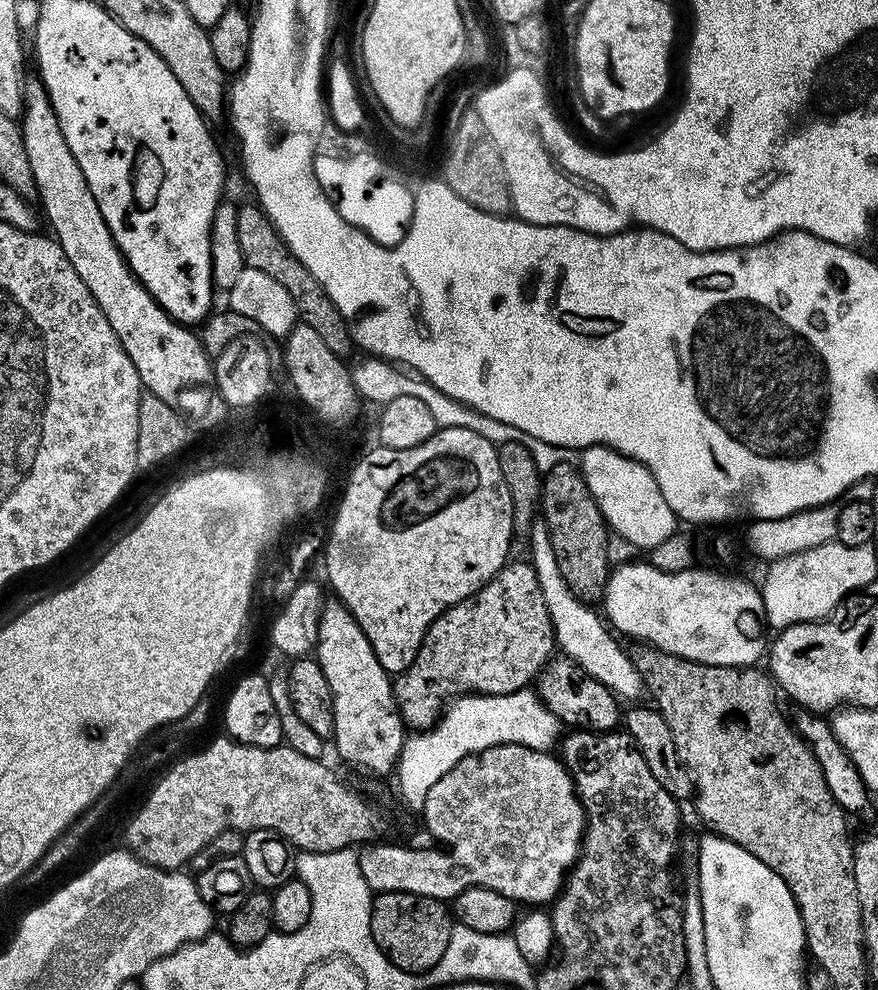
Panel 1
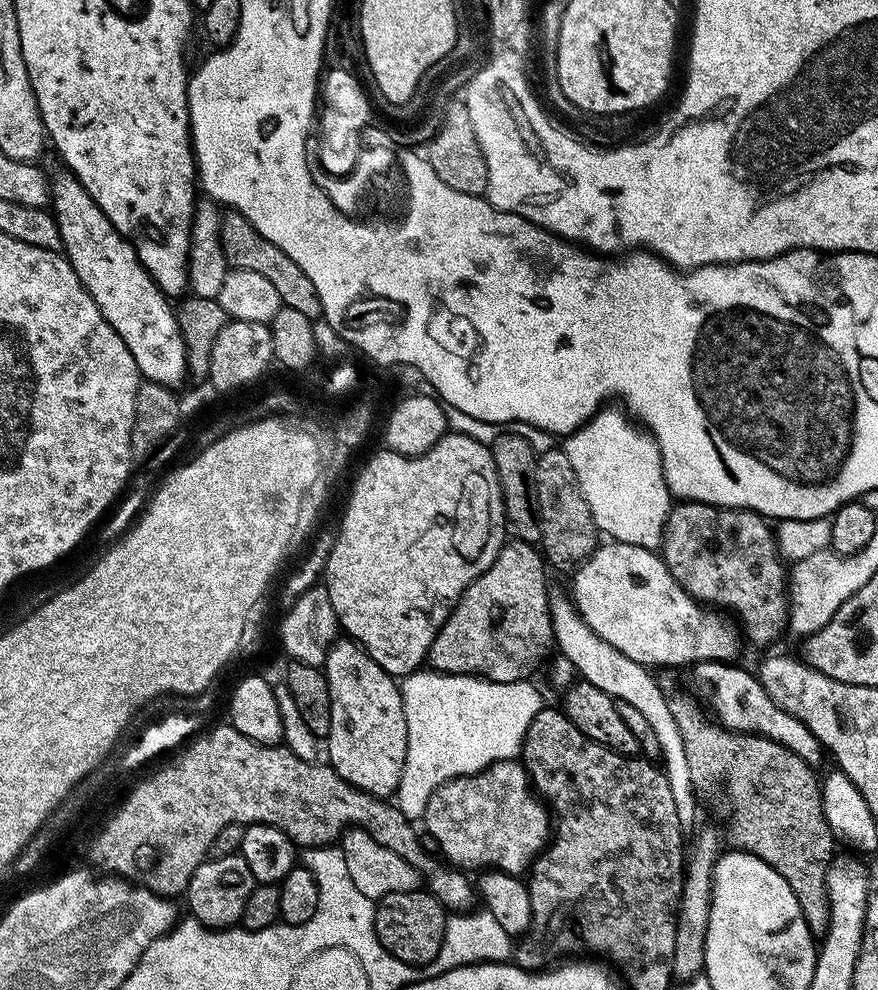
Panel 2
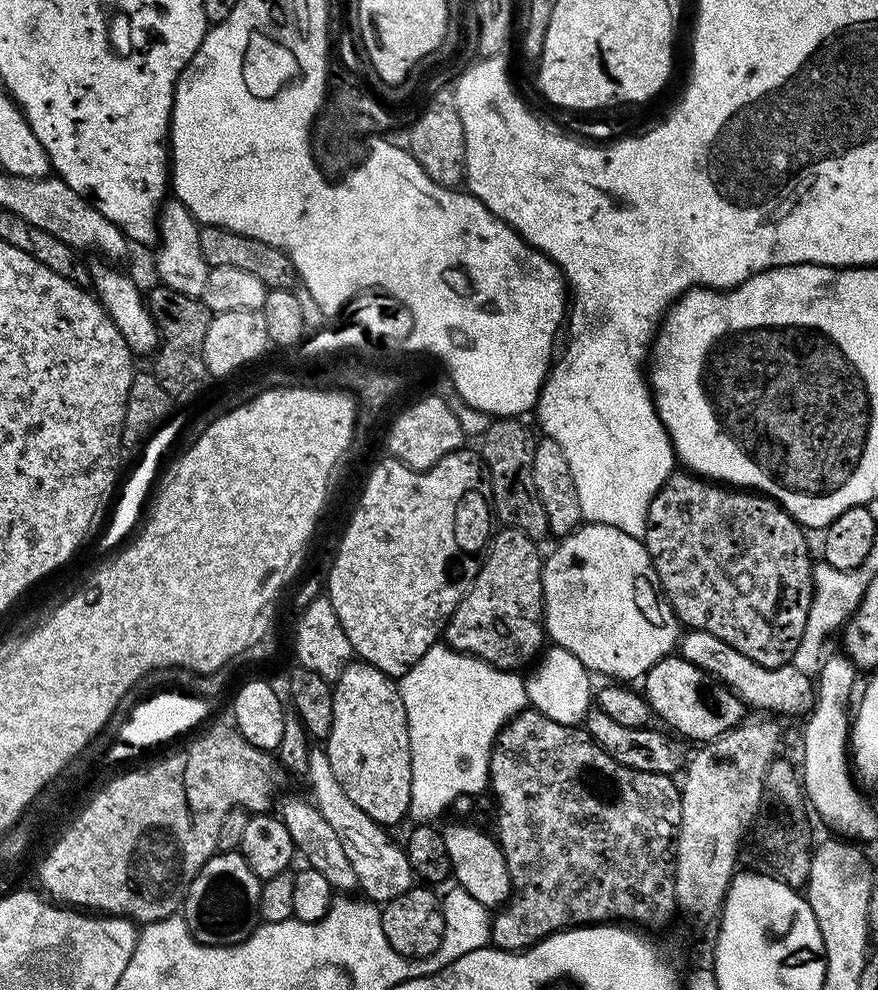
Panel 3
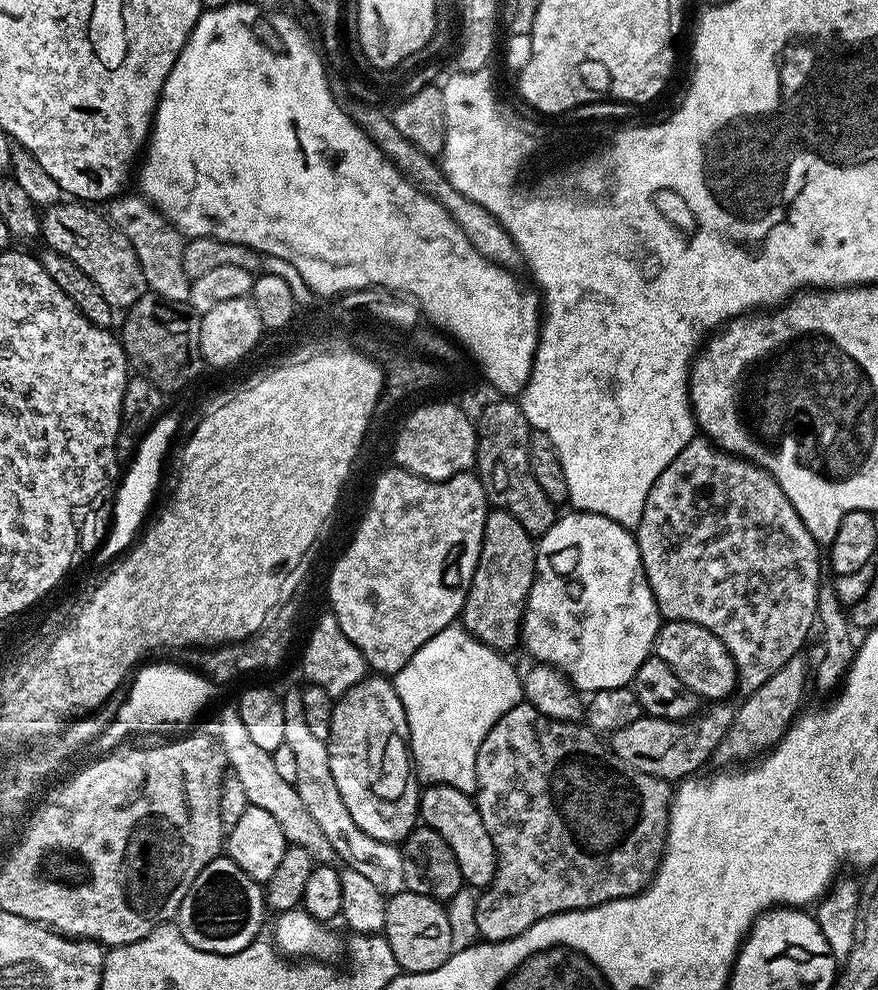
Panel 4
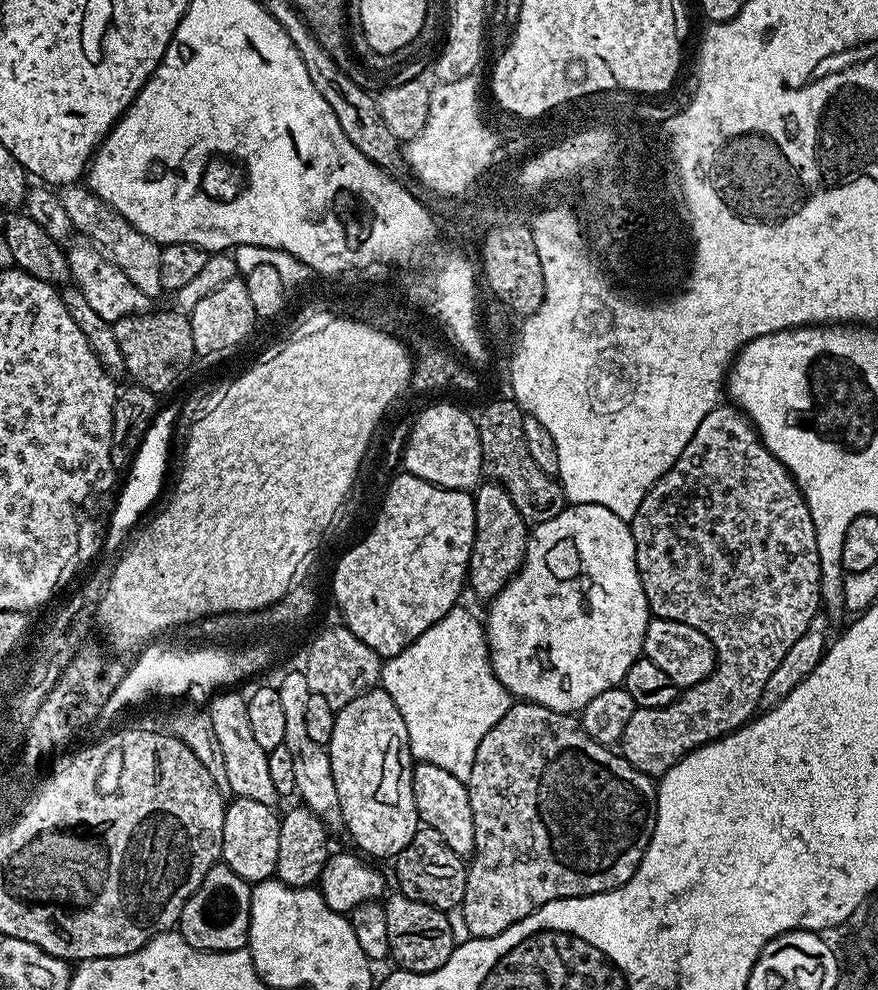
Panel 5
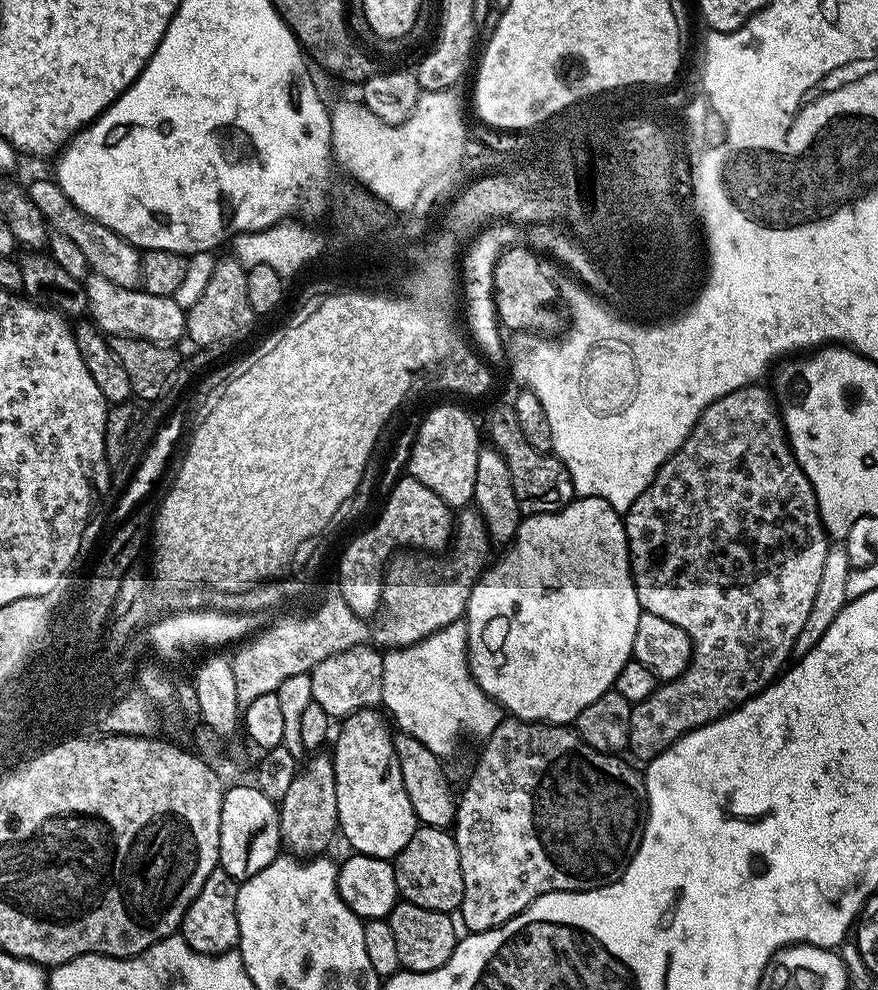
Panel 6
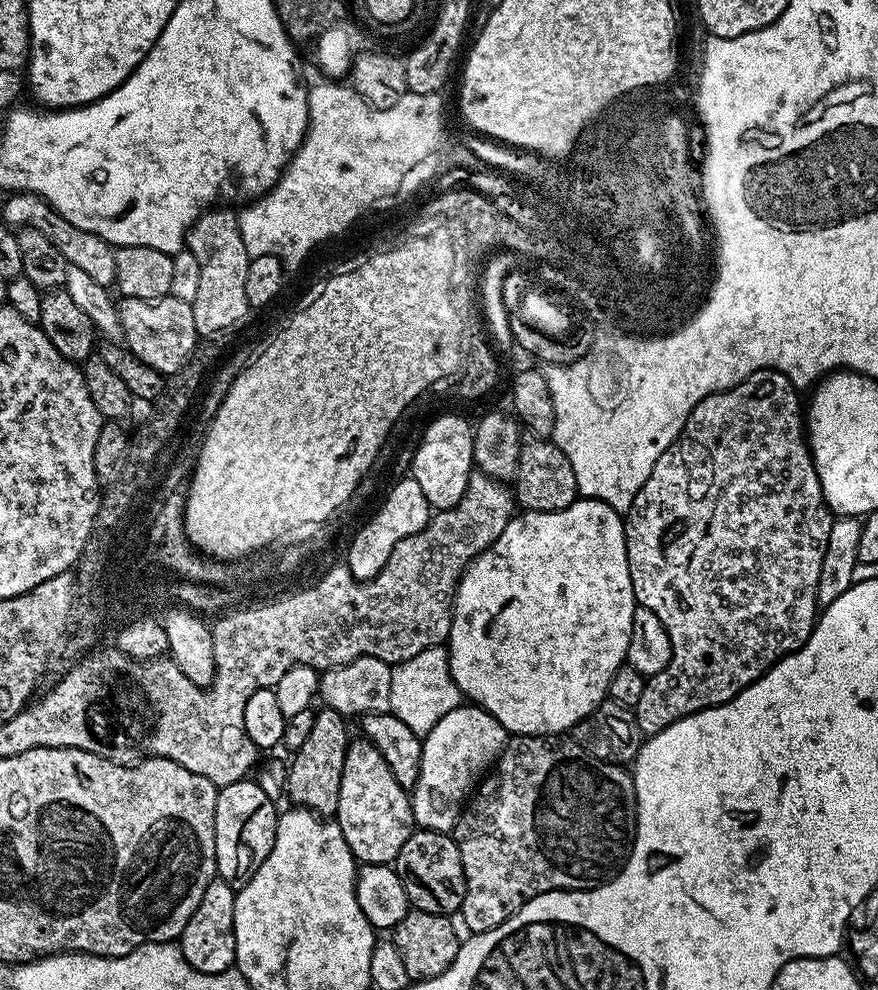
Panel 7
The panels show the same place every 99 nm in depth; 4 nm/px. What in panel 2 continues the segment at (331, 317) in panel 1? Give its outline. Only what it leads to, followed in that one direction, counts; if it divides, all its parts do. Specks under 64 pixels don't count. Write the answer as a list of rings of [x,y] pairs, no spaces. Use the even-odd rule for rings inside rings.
[[[228,210],[221,215],[220,241],[229,269],[245,268],[254,270],[254,274],[262,274],[262,278],[268,279],[274,285],[274,290],[278,290],[278,298],[283,307],[298,310],[314,322],[321,319],[320,299],[310,278],[306,278],[306,270],[302,270],[302,266],[298,266],[298,262],[294,262],[294,258],[290,258],[286,250],[278,250],[274,242],[262,238],[262,234],[258,234],[258,230],[250,226],[250,222],[241,212]]]

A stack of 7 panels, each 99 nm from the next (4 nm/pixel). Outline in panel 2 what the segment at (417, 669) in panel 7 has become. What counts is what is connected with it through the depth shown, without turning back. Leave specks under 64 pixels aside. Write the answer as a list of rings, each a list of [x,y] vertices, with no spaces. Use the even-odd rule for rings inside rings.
[[[417,670],[399,681],[402,706],[406,714],[406,762],[402,778],[394,793],[395,803],[401,806],[416,804],[417,813],[428,809],[430,794],[446,782],[459,776],[472,776],[499,760],[514,760],[521,755],[530,724],[540,713],[540,692],[531,679],[518,682],[494,682],[483,676],[469,676],[455,672]]]

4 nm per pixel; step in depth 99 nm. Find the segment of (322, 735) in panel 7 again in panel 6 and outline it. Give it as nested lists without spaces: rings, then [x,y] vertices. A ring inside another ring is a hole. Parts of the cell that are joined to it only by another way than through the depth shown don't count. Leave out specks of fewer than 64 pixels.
[[[309,755],[297,771],[290,790],[284,798],[279,800],[278,807],[280,809],[280,839],[289,853],[299,854],[304,858],[327,853],[332,839],[337,839],[340,831],[338,794],[331,755]]]

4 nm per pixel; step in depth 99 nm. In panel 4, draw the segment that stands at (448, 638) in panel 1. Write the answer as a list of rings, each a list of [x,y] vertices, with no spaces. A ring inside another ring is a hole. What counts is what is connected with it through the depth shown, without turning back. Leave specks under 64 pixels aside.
[[[489,511],[482,554],[466,594],[462,626],[495,652],[511,653],[511,648],[521,643],[524,607],[536,577],[536,546],[537,541],[519,524],[514,514]]]

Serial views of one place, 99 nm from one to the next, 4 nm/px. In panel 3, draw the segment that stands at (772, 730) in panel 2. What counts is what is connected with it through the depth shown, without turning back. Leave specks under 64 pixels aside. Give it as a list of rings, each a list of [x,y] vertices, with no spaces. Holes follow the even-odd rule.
[[[663,656],[642,677],[642,691],[652,707],[653,717],[661,720],[673,733],[695,742],[707,742],[735,728],[746,715],[746,705],[732,689],[719,683],[715,676],[686,662],[683,656]]]

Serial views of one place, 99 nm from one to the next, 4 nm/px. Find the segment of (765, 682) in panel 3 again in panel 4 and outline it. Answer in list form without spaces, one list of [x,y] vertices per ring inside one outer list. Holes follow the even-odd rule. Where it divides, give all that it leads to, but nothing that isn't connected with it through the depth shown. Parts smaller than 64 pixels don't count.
[[[670,620],[660,625],[660,633],[656,636],[654,655],[682,682],[694,695],[708,702],[724,702],[729,699],[732,691],[737,691],[736,663],[732,661],[732,655],[726,650],[726,646],[715,636],[710,634],[700,624],[686,622],[685,620]]]

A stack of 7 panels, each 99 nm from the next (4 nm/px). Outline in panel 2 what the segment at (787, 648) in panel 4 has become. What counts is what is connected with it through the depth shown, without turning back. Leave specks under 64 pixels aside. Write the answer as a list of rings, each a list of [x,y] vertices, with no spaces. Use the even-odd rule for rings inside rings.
[[[693,500],[673,503],[664,527],[662,559],[672,577],[694,599],[705,606],[715,606],[717,609],[731,613],[738,621],[743,639],[747,643],[749,640],[752,644],[772,644],[780,635],[785,635],[790,603],[790,584],[786,579],[786,564],[776,547],[773,525],[757,512],[745,508],[719,508],[713,504],[699,504]]]

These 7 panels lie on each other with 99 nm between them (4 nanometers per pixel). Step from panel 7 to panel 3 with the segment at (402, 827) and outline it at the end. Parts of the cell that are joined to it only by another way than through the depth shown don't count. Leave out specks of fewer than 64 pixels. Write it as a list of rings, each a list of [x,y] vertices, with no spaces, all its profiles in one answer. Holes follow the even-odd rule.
[[[350,662],[342,670],[342,674],[337,676],[334,681],[332,690],[334,698],[334,722],[332,729],[326,741],[326,751],[328,753],[328,761],[330,767],[334,769],[334,778],[338,778],[338,786],[342,786],[342,790],[346,794],[346,798],[350,798],[350,802],[354,802],[354,806],[358,806],[358,810],[362,810],[371,818],[375,824],[381,826],[389,826],[388,824],[396,824],[404,815],[409,815],[410,809],[413,807],[410,802],[410,782],[412,781],[412,763],[410,762],[410,738],[408,737],[408,719],[406,718],[406,710],[404,703],[400,697],[400,690],[397,681],[393,677],[387,676],[382,670],[378,670],[374,666],[363,662]]]

